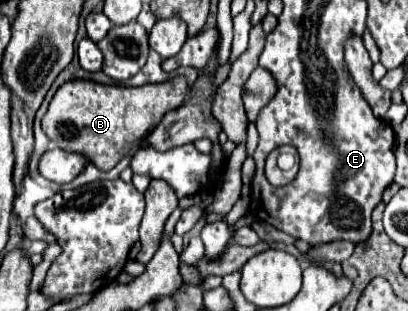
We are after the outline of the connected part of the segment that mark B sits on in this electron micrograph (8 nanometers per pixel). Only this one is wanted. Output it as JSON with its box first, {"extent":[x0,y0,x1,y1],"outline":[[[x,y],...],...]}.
{"extent":[43,77,187,171],"outline":[[[185,77],[143,87],[115,87],[77,79],[77,83],[63,83],[57,89],[45,113],[43,131],[61,149],[83,153],[101,171],[109,171],[159,125],[167,111],[183,105],[187,91]]]}

